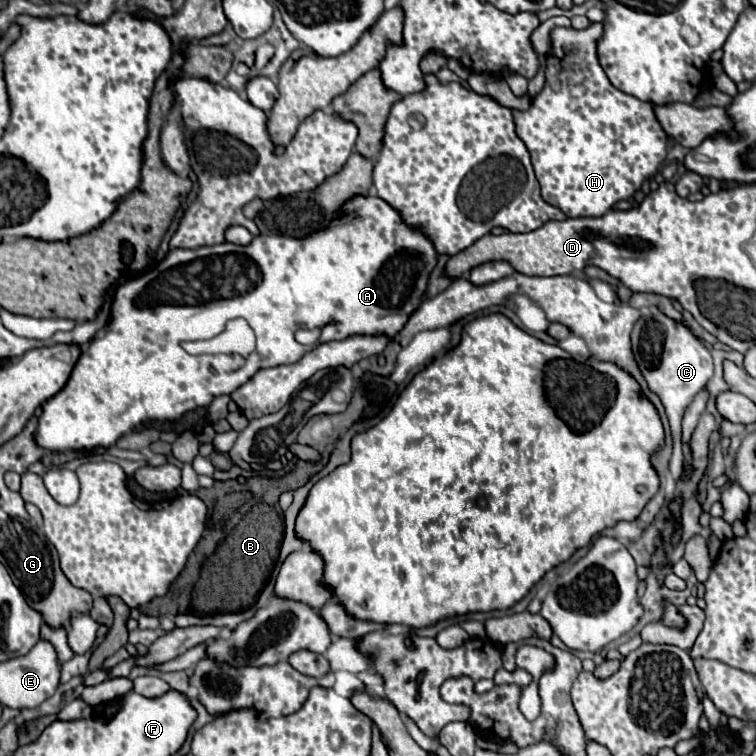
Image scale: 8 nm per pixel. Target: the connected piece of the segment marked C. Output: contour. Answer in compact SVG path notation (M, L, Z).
M663 313L641 317L635 323L631 331L631 347L633 347L635 361L641 369L641 375L645 377L649 389L661 399L665 407L665 413L671 425L671 435L673 435L673 459L675 459L675 467L669 467L669 469L671 469L673 479L677 481L683 471L681 421L693 397L713 377L711 353L705 349L705 345L695 335L691 335L691 331L687 331L687 327L683 327L683 323L677 323Z

